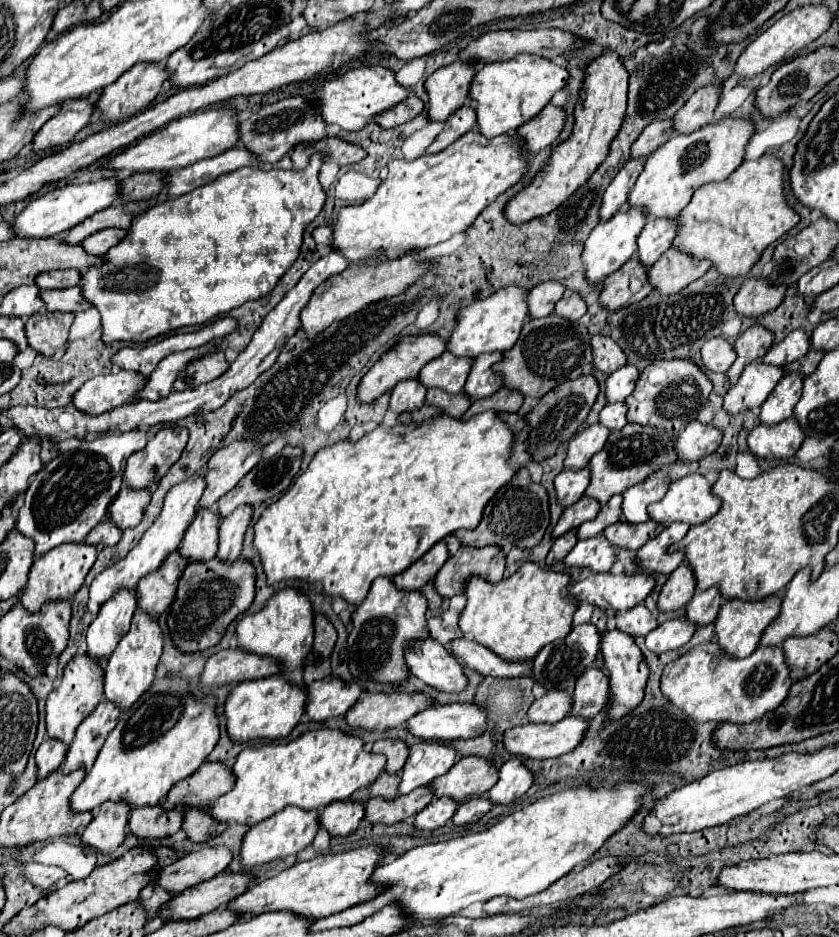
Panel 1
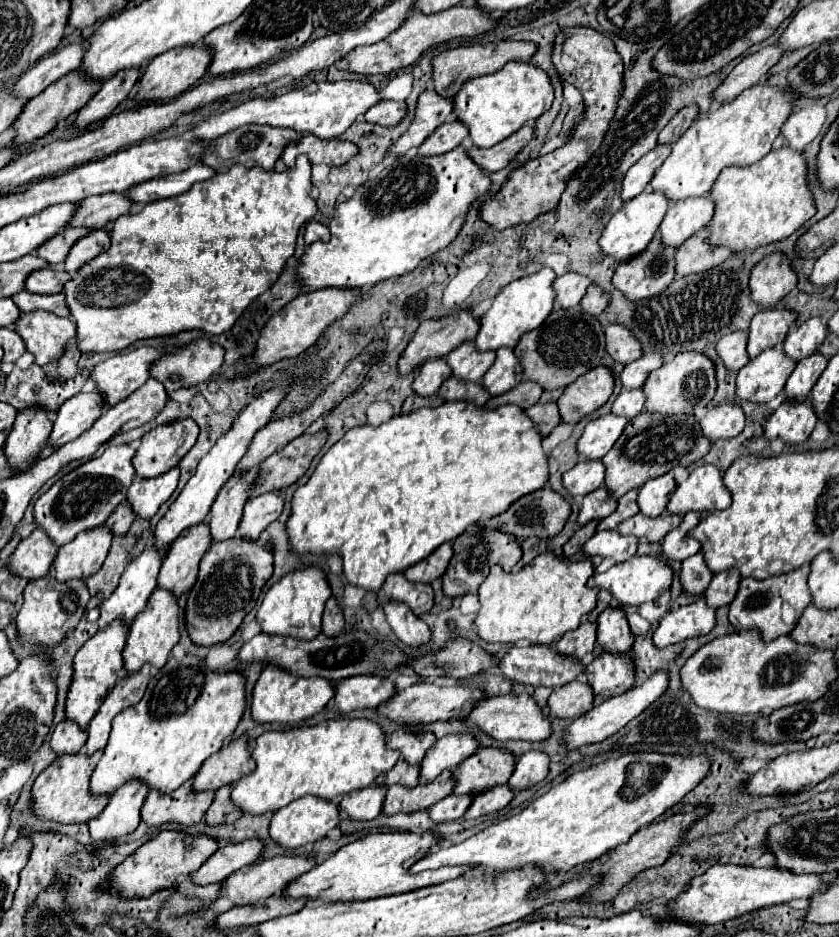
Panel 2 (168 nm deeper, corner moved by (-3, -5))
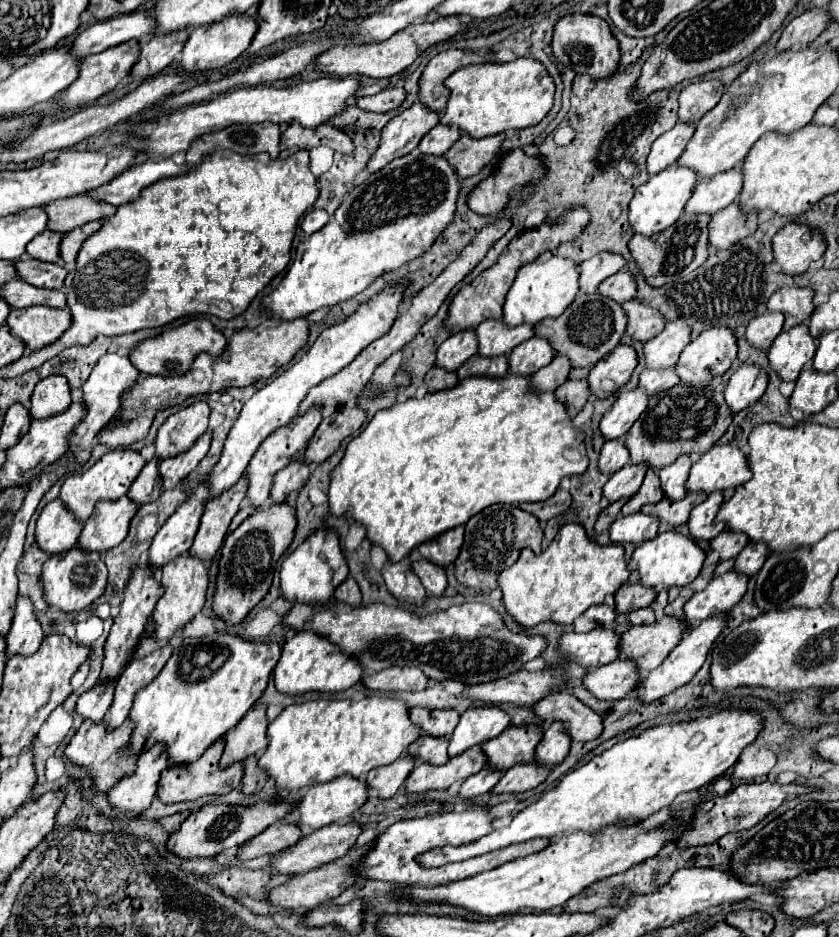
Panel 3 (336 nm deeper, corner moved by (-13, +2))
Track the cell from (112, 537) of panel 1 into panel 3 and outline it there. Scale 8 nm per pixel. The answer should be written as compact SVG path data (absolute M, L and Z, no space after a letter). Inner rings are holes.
M153 458L149 460L141 474L135 478L135 482L131 484L127 496L135 502L135 504L145 504L145 502L153 502L161 496L161 486L163 486L163 480L159 476L159 460Z

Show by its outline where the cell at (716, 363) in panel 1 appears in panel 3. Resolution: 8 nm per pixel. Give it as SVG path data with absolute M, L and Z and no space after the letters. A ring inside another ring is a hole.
M765 312L749 322L745 336L753 346L767 350L773 344L773 340L779 336L781 330L783 330L783 314Z

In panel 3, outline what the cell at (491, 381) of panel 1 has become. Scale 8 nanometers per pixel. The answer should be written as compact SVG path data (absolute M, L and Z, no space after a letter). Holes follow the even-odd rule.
M529 338L523 344L515 346L509 354L509 372L511 374L535 374L553 360L553 348L547 338Z

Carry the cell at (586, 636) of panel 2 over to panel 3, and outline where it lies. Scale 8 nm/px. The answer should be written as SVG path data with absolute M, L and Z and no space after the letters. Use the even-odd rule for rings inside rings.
M603 602L603 604L591 606L591 608L585 612L585 616L587 616L589 620L601 624L601 626L611 626L611 624L615 622L617 612L615 612L615 606L613 606L611 602Z

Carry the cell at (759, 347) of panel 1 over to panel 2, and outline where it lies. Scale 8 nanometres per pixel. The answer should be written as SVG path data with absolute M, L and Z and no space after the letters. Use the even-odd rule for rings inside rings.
M771 309L757 313L751 319L749 327L749 341L747 341L749 359L757 357L769 347L781 345L793 323L795 323L795 313L787 309Z

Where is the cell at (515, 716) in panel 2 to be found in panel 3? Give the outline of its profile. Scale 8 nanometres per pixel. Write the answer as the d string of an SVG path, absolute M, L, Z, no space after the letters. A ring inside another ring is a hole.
M553 692L543 702L537 702L533 710L541 720L561 720L575 742L591 742L603 732L601 716L573 694Z

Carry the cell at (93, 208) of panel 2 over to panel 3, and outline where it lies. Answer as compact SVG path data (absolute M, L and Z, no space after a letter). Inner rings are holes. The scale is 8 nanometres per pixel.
M71 196L63 200L53 200L43 206L47 212L47 228L53 232L69 232L71 228L77 228L79 224L87 224L91 220L103 220L105 216L111 216L115 212L115 206L111 204L97 204L89 196Z

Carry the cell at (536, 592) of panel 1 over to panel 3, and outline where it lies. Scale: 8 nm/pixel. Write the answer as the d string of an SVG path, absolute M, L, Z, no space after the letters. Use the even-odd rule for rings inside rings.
M565 524L541 554L533 554L525 548L519 560L501 572L499 586L503 590L505 608L525 628L547 620L573 624L589 606L605 602L607 594L615 594L619 586L627 582L629 568L623 554L625 548L619 544L601 546L593 542L581 524Z

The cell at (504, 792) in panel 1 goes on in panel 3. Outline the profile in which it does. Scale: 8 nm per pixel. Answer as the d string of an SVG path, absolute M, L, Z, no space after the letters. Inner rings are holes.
M553 722L547 730L543 740L539 742L535 750L537 762L545 766L555 766L557 762L563 762L571 748L571 736L563 728L563 722Z

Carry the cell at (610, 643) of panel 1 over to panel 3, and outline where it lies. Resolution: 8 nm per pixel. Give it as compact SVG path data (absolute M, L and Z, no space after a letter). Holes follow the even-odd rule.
M623 584L615 592L615 602L617 602L617 612L631 612L637 608L651 606L651 602L657 598L655 588L647 588L643 584Z

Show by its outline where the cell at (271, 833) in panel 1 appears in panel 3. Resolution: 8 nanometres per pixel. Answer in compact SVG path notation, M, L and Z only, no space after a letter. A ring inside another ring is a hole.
M337 776L337 780L331 780L327 784L311 786L297 806L297 812L301 816L299 826L305 834L311 834L327 824L333 824L333 822L339 822L341 818L351 816L355 810L359 810L367 802L367 798L369 798L367 782L365 780L361 782L359 778L353 778L353 776Z

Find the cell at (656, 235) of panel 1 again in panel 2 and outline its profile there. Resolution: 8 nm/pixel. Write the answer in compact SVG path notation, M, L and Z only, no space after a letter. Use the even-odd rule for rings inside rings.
M707 195L673 203L659 225L659 237L663 247L679 247L699 229L703 229L705 223L709 223L711 215L713 201Z

